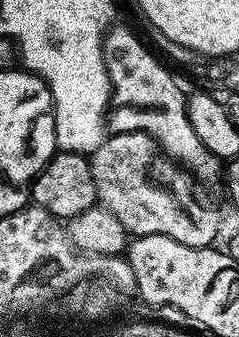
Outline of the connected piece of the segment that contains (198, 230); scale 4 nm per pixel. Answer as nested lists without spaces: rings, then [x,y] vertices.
[[[141,132],[112,133],[105,144],[101,144],[101,148],[97,148],[97,152],[89,157],[98,201],[121,220],[128,235],[160,234],[181,244],[198,247],[214,243],[214,238],[219,234],[219,206],[211,199],[207,191],[210,189],[190,170],[170,158],[150,136]]]

